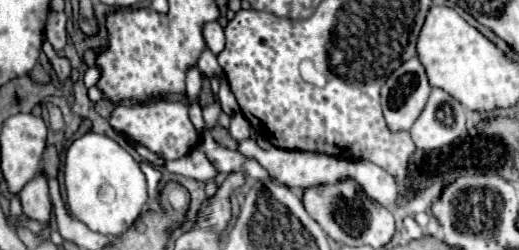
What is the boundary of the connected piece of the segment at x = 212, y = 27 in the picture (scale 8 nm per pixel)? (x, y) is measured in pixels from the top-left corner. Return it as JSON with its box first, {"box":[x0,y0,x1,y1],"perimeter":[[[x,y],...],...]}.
{"box":[203,22,225,56],"perimeter":[[[209,22],[203,26],[203,38],[205,38],[205,44],[209,46],[209,50],[217,56],[219,52],[223,52],[225,48],[225,32],[221,28],[219,22]]]}

